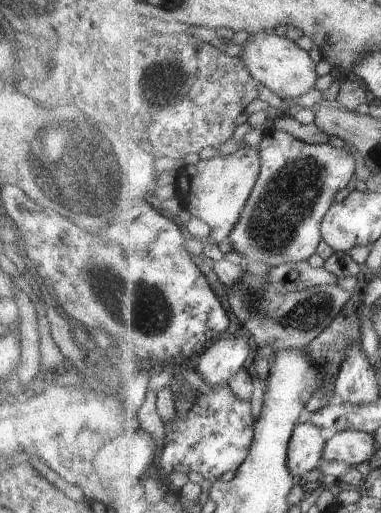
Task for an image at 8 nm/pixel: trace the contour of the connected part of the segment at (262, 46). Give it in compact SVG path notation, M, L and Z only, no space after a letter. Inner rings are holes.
M274 29L260 30L252 34L250 40L243 45L240 57L254 79L274 91L283 100L284 105L288 98L300 98L305 96L306 92L314 90L318 82L316 62L310 58L310 54L299 48L296 42L277 36Z

